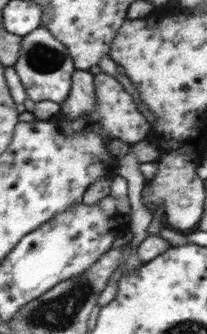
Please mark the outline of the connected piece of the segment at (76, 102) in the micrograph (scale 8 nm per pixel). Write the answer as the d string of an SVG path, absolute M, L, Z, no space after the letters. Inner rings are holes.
M77 69L72 74L72 88L68 98L61 104L61 116L68 120L76 120L84 114L90 114L96 110L96 87L94 76L88 71Z

